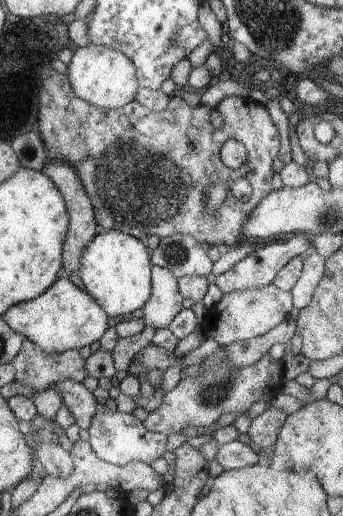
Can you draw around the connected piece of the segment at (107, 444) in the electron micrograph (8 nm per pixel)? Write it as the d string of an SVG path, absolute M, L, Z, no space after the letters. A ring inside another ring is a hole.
M109 409L107 412L97 412L88 430L91 436L88 442L97 457L113 465L124 466L134 461L151 465L166 452L167 438L163 434L147 430L133 413L124 414Z

